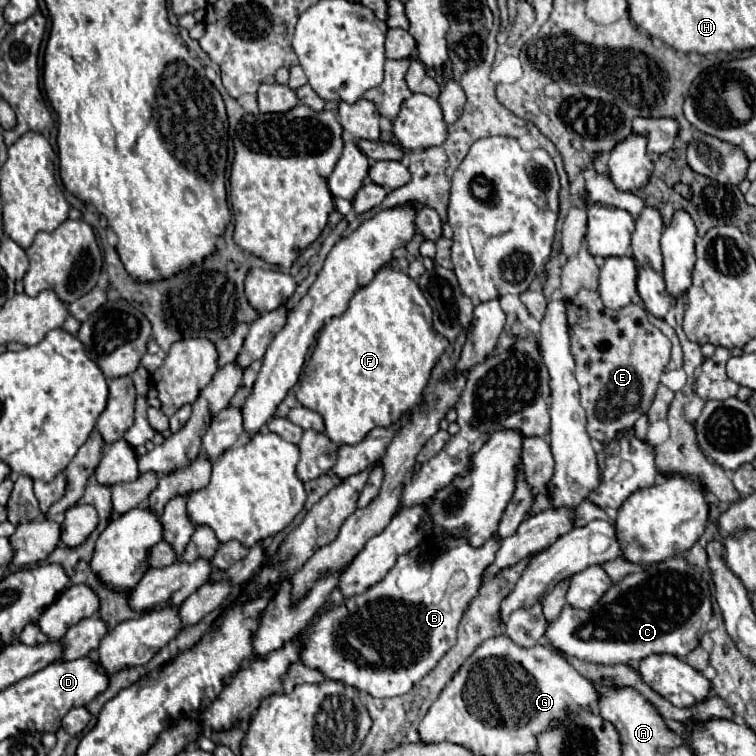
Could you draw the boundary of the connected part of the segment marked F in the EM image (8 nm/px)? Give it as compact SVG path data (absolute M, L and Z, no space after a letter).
M386 266L386 268L380 268L380 270L376 272L376 276L372 278L370 284L366 284L366 286L362 286L362 288L358 288L358 290L354 292L354 296L350 298L348 308L346 308L344 314L334 316L334 318L320 330L320 336L318 336L318 340L316 340L316 348L314 348L314 352L312 352L312 356L310 356L306 368L304 368L304 374L302 374L302 378L300 378L300 388L296 388L296 398L298 398L298 402L300 402L302 406L318 412L318 414L324 418L326 434L328 434L328 438L330 438L332 442L336 442L336 444L358 444L372 428L392 424L394 420L402 418L408 410L414 408L414 404L418 404L418 402L422 400L420 396L422 396L422 392L424 392L424 388L426 388L426 384L428 384L428 380L430 380L432 368L436 366L438 358L444 354L446 348L448 348L448 340L434 330L434 326L432 326L432 308L430 308L428 300L424 298L422 290L418 288L418 284L416 284L408 274L404 274L402 270L392 270L392 268Z

